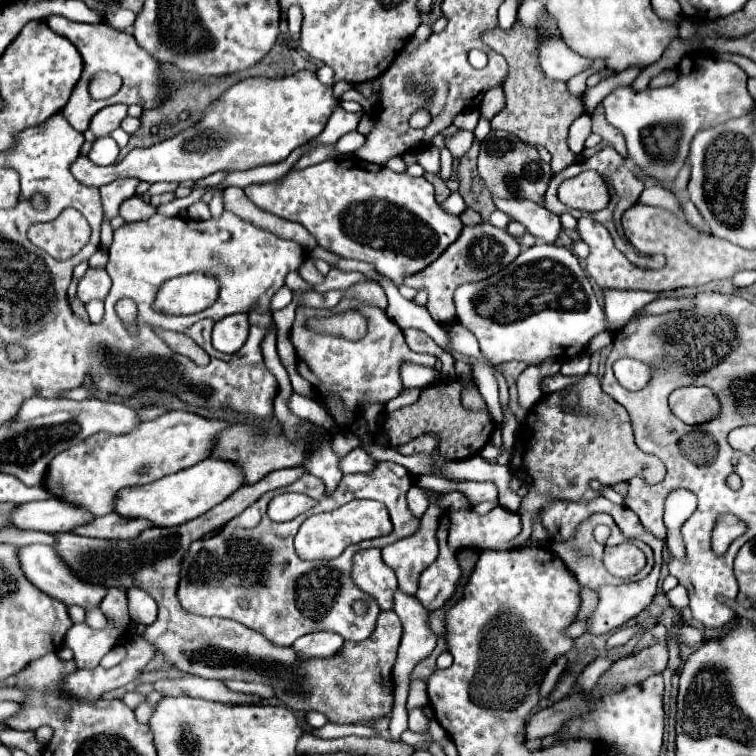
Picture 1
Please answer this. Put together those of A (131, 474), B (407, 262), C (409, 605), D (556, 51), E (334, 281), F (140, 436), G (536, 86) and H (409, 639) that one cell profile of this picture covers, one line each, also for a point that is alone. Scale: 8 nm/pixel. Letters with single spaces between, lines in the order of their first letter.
A F
B
C H
D
E
G

